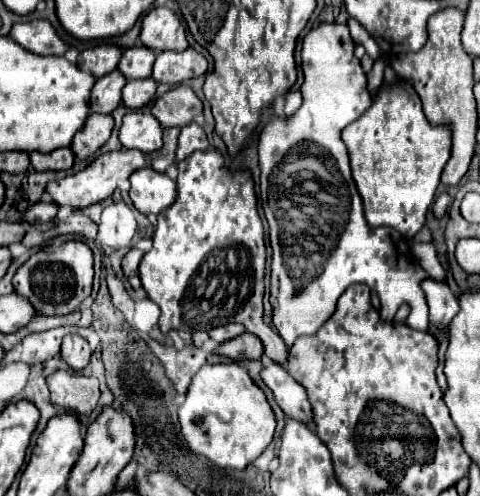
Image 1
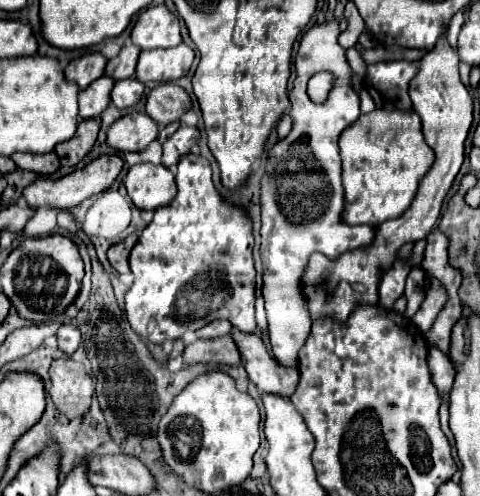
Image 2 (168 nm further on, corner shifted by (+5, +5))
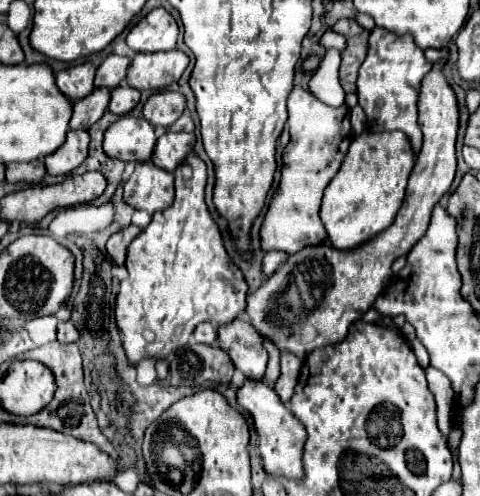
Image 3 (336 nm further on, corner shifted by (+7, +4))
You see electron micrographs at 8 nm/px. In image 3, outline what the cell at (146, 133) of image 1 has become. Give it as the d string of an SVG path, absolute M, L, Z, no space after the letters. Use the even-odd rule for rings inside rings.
M122 117L104 133L104 151L124 161L148 161L156 143L154 127L146 119Z

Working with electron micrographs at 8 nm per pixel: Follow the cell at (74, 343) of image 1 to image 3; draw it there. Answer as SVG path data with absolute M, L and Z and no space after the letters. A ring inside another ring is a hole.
M72 321L58 325L58 341L60 343L76 343L78 339L80 339L80 335L78 335L78 329L74 327Z

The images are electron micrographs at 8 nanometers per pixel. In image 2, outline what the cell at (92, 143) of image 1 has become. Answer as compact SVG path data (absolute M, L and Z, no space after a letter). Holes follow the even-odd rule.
M92 118L80 120L74 138L56 146L56 154L60 156L60 164L62 166L76 166L92 150L96 136L98 136L98 130L100 130L98 120L92 120Z

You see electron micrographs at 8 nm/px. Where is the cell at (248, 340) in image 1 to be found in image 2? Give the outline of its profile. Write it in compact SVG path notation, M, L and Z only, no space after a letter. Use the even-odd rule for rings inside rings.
M222 336L214 340L196 340L188 344L184 350L184 366L196 364L196 362L240 366L242 358L232 336Z

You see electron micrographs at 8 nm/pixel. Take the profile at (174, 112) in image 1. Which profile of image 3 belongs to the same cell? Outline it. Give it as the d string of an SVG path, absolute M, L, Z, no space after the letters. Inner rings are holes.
M158 91L150 95L150 99L144 103L144 117L154 125L154 127L168 127L172 125L182 111L186 109L186 97L176 91Z

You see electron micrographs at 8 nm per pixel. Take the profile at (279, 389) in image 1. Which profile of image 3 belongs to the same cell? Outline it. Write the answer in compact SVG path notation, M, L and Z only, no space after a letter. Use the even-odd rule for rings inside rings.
M236 319L230 325L218 327L218 341L224 351L228 351L236 369L240 369L248 379L262 381L266 371L266 349L262 347L260 333L250 327L250 323Z

